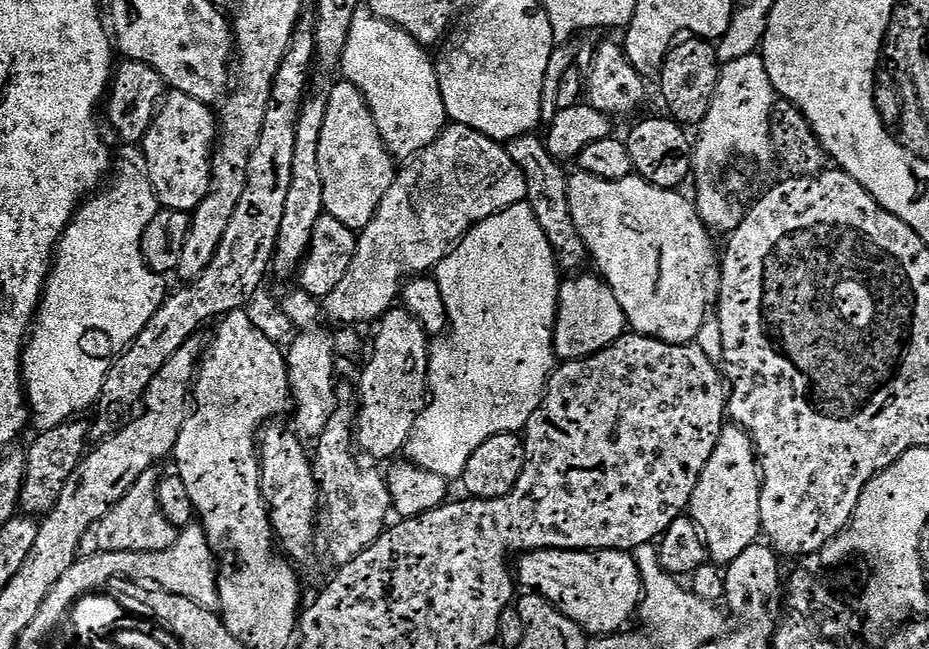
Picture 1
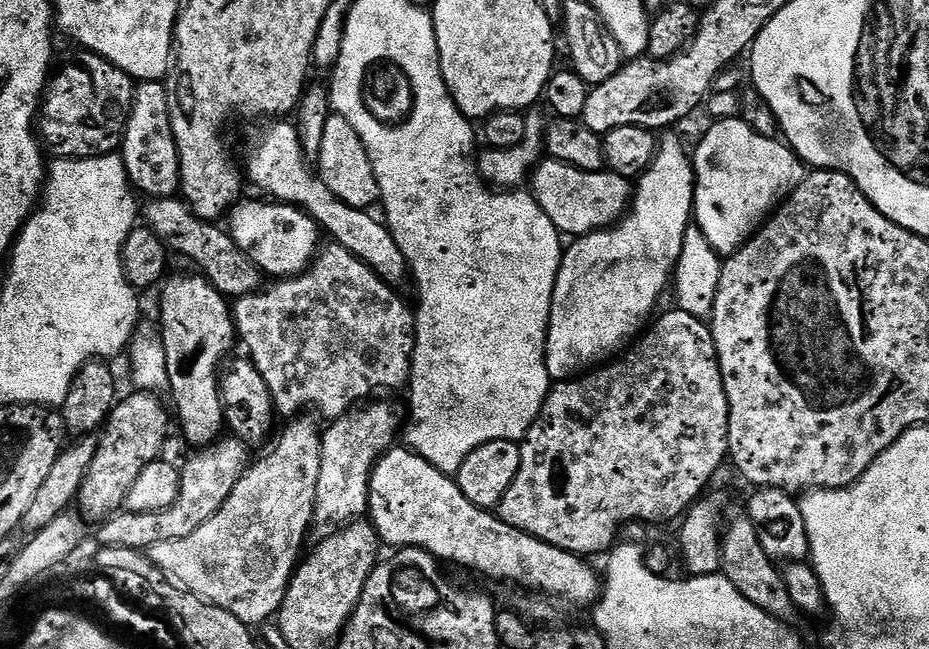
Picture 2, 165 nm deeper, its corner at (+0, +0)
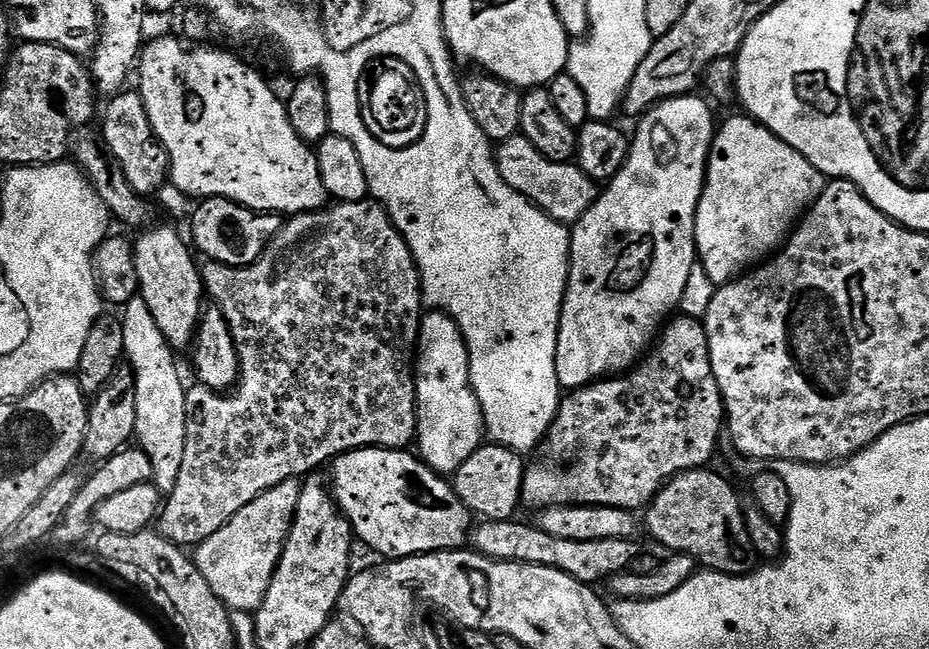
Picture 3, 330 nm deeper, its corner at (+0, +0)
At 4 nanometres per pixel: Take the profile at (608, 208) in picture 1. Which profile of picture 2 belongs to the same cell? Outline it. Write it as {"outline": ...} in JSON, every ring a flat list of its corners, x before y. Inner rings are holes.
{"outline":[[545,158,536,165,530,177,531,195,536,197,538,206,554,222,554,226,565,237,579,238,599,232,602,228,611,228,629,211,630,184,618,174,609,172,583,172,574,166]]}

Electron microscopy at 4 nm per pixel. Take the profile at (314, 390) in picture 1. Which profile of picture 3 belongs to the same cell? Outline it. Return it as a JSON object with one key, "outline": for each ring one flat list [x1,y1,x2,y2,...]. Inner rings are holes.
{"outline":[[295,479,287,480,270,490,261,492,259,496,251,497,242,506,242,510,238,510,238,514,234,514,234,518,230,518,230,522,226,522,222,530,218,530,218,534,210,534,210,538,195,545,194,559,202,578,210,582,210,590,214,590,214,594,218,594,220,601,232,612,255,613,264,601,296,513,299,493,300,484]]}

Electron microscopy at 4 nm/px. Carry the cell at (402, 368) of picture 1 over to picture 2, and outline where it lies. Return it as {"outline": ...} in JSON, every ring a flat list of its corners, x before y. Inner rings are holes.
{"outline":[[365,403,346,415,339,416,327,425,328,429,323,429,320,438,322,470,318,470,314,513,317,529,343,528,344,525,369,515,368,487,372,481,372,472,380,457,397,443,402,428,401,417,400,420,396,417,396,412,390,405,376,403]]}

